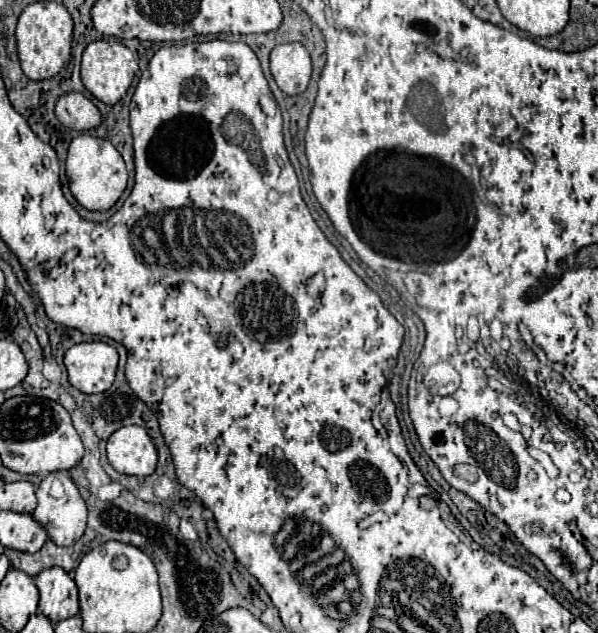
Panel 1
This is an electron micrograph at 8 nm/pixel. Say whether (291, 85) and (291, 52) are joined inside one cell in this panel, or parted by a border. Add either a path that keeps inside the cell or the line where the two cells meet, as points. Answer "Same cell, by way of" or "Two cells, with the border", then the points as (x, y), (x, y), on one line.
Same cell, by way of (290, 69)

